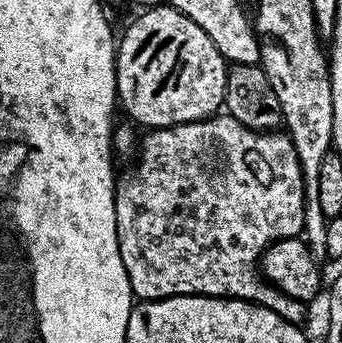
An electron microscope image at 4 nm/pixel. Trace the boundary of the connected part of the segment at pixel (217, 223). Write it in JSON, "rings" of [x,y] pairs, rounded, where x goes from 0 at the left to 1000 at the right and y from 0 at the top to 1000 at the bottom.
{"rings":[[[664,332],[608,338],[599,350],[544,356],[494,373],[450,373],[418,388],[395,446],[398,481],[360,516],[339,528],[339,679],[345,682],[345,729],[357,752],[357,776],[368,776],[368,799],[380,810],[386,860],[401,878],[482,875],[512,863],[652,863],[684,875],[734,875],[740,886],[763,886],[769,898],[801,904],[813,927],[836,927],[836,939],[886,948],[892,878],[848,869],[825,845],[787,828],[760,790],[760,749],[804,700],[833,700],[851,688],[874,691],[889,673],[889,510],[871,472],[871,449],[854,423],[854,405],[827,382],[746,385],[708,356]]]}

